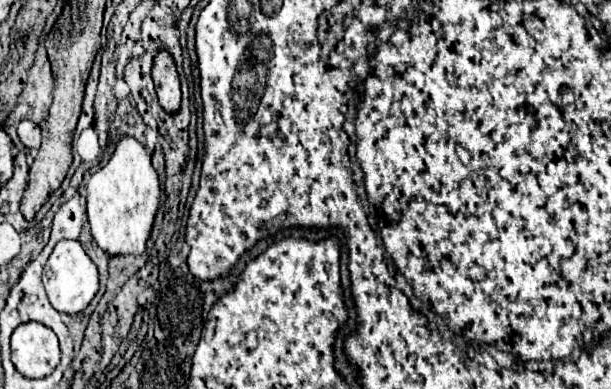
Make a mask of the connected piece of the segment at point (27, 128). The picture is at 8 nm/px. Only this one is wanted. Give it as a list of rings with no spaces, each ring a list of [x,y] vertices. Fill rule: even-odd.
[[[31,120],[19,122],[19,126],[17,126],[17,136],[19,136],[19,140],[23,142],[23,146],[25,146],[27,150],[39,148],[39,144],[41,144],[41,130],[39,130],[39,126],[33,124]]]

